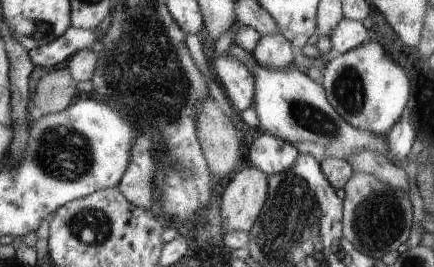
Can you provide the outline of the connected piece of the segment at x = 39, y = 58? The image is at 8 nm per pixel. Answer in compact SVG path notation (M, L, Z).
M68 27L58 39L43 47L31 49L29 56L35 66L49 70L56 64L71 58L77 50L90 49L90 44L96 40L105 40L102 37L102 27L95 30Z

